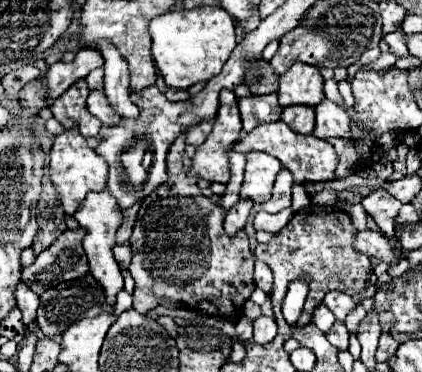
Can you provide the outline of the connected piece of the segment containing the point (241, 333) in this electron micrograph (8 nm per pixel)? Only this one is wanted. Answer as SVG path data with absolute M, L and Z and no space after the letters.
M242 316L238 322L236 322L236 336L240 342L246 342L246 340L252 340L252 320Z

